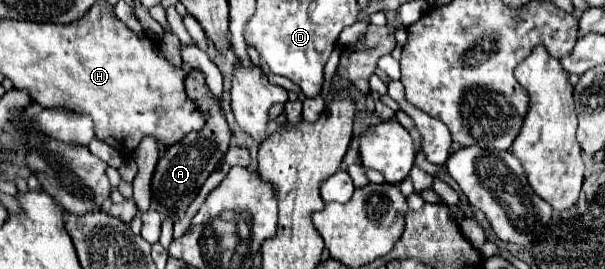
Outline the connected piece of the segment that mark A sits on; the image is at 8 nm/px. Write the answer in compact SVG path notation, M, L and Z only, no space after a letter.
M192 70L186 76L186 94L192 102L196 102L200 112L206 114L206 126L200 132L190 132L182 142L170 146L160 156L154 178L152 178L152 194L158 198L158 202L164 208L176 210L176 212L182 212L192 204L192 200L196 198L204 180L216 170L216 164L220 164L220 160L224 158L224 152L228 150L228 144L232 138L232 132L226 124L226 118L224 118L220 106L216 104L214 96L210 94L202 72Z

